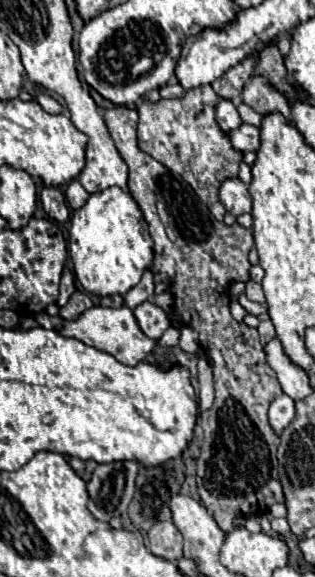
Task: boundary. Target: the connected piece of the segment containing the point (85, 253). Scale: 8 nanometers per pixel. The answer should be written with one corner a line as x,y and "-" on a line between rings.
106,188
104,192
92,194
88,202
72,214
70,220
70,232
68,232
68,252
74,262
74,272
80,284
86,292
96,296
124,296
132,286
136,286
144,274
144,270
152,264
152,238
148,234
146,220
142,218
142,212
138,210
138,204
134,198
124,192
122,188

